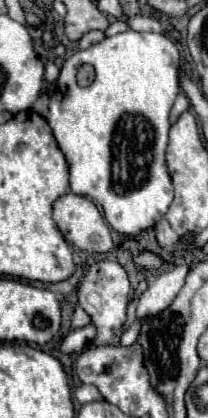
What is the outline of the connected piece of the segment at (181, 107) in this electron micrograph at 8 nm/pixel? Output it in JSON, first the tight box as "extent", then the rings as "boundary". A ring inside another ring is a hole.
{"extent":[171,93,189,123],"boundary":[[[179,93],[175,99],[175,105],[171,109],[171,123],[175,123],[179,119],[181,113],[185,113],[189,109],[189,99],[185,97],[185,93]]]}

